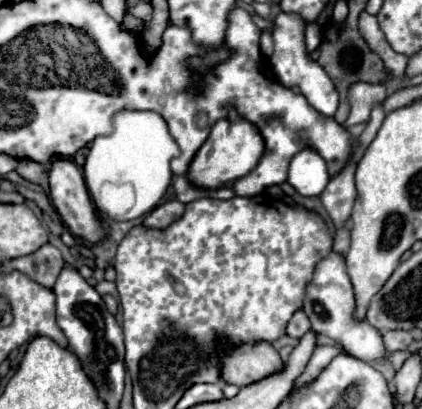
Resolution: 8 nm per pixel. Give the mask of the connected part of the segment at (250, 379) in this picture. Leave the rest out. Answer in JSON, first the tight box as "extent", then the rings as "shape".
{"extent":[222,343,284,387],"shape":[[[270,343],[226,349],[222,355],[222,365],[222,379],[238,387],[252,385],[284,369],[284,361]]]}

